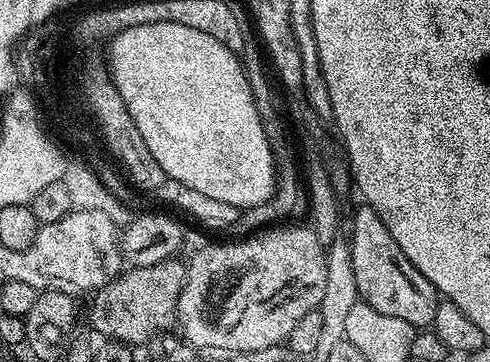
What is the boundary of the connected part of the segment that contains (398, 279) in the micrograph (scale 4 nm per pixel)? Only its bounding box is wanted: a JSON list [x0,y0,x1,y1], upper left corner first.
[349,203,441,331]

